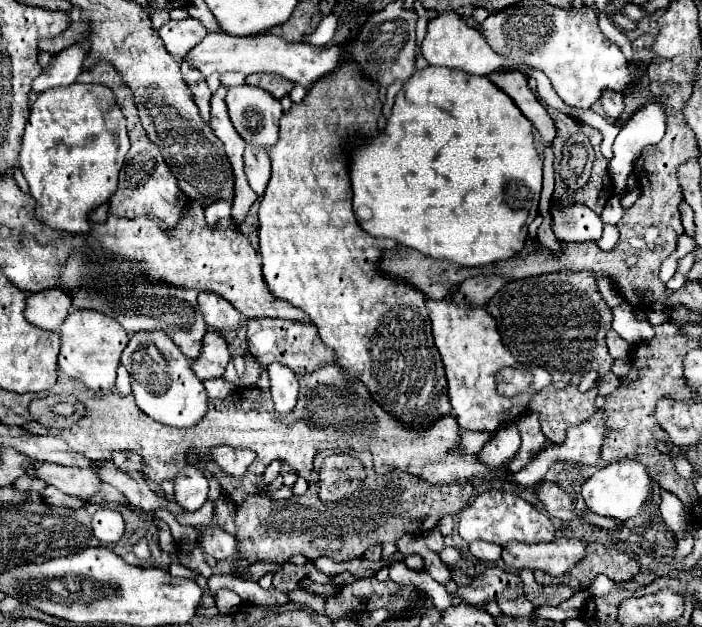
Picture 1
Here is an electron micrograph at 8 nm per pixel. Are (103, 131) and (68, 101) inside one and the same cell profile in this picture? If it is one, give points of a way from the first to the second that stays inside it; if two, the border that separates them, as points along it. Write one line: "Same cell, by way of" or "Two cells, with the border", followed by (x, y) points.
Same cell, by way of (96, 113)

